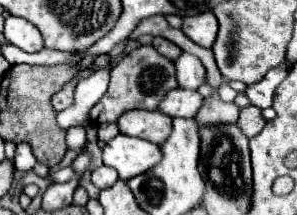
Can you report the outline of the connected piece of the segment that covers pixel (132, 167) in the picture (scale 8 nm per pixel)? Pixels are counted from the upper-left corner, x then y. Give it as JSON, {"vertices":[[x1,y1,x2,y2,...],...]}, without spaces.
{"vertices":[[119,133,103,147,103,163,117,169,119,179,127,181,143,171,149,171,163,157,159,145,141,137,127,137]]}

